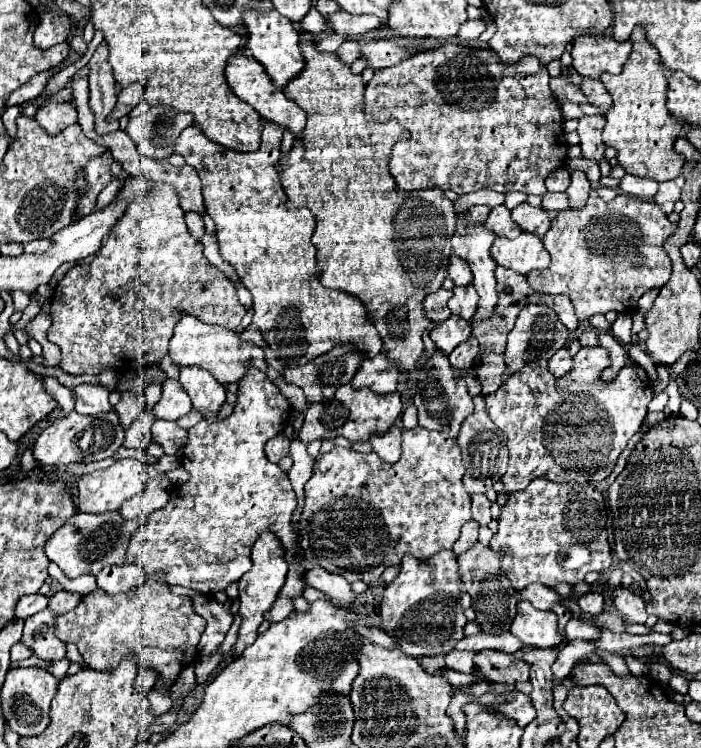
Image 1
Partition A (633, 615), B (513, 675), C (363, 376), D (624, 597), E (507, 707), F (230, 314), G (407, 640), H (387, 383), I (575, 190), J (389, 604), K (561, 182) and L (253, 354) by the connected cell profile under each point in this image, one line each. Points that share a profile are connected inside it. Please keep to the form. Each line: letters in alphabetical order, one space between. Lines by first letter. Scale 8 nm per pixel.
A D
B
C H
E
F
G J
I
K
L

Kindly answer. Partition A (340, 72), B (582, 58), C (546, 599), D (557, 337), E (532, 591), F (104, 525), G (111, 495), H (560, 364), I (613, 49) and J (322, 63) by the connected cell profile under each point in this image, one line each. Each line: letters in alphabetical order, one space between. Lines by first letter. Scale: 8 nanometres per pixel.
A J
B I
C E
D
F
G
H

